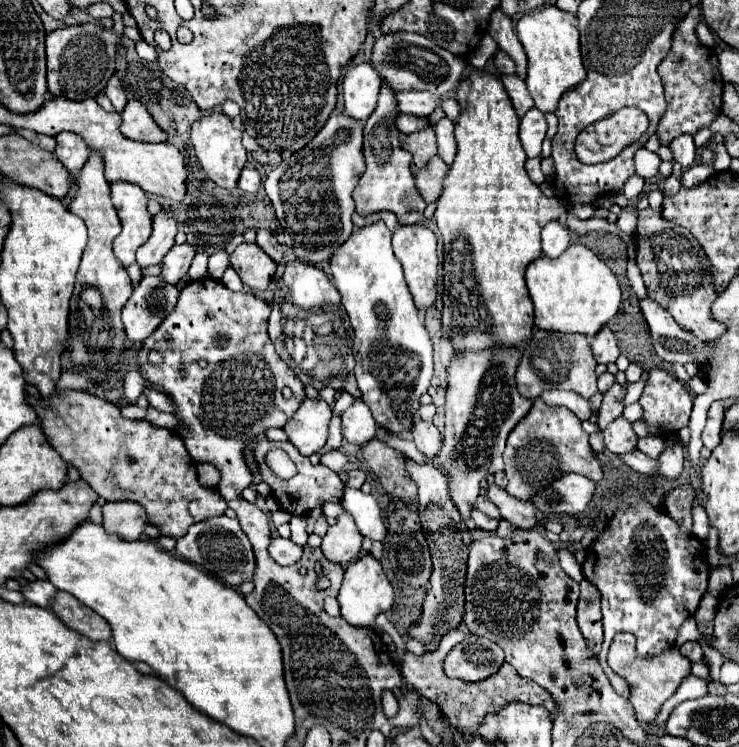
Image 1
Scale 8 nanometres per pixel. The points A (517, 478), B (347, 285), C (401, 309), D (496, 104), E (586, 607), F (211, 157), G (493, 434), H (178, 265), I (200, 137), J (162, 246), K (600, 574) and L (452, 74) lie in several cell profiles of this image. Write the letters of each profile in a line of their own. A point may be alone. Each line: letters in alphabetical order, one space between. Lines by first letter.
A
B C
D
E
F I
G
H
J
K
L

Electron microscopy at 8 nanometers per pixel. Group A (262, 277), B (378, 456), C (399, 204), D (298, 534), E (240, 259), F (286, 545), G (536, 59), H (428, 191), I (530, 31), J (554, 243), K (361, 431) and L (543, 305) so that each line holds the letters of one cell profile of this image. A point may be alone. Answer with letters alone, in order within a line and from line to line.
A E
B
C
D
F
G I
H
J
K
L

